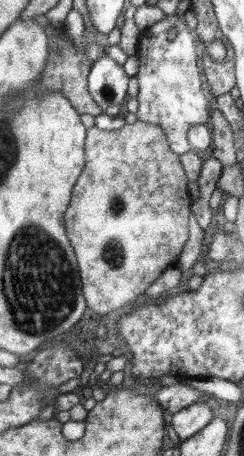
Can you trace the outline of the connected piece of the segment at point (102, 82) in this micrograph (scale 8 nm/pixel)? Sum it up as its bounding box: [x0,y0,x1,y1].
[88,54,129,109]

